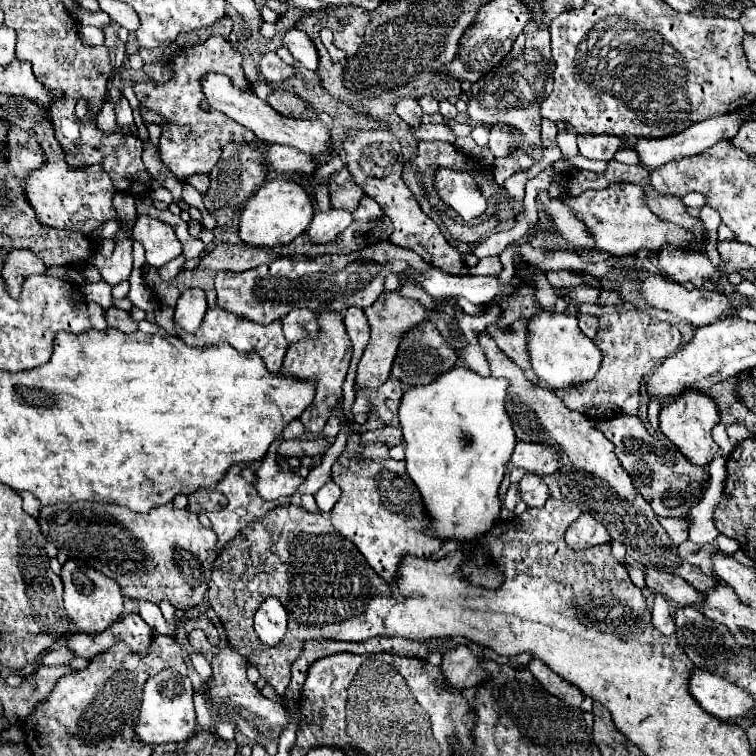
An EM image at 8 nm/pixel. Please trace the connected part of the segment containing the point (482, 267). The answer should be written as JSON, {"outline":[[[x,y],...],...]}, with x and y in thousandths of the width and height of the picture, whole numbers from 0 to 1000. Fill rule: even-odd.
{"outline":[[[648,339],[648,341],[638,341],[630,352],[619,352],[616,349],[616,360],[619,362],[624,362],[624,365],[659,365],[661,360],[664,360],[667,354],[664,354],[664,347],[661,347],[661,341],[659,339]]]}

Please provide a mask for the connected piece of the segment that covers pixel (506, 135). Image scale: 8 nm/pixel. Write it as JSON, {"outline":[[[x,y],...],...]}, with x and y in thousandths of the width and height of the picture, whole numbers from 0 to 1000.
{"outline":[[[656,164],[656,167],[651,167],[646,196],[651,198],[651,204],[653,204],[656,209],[669,206],[669,204],[672,204],[672,198],[675,198],[675,196],[680,196],[680,193],[685,193],[685,190],[680,188],[680,183],[677,183],[677,177],[675,177],[675,169],[672,169],[672,167],[659,167],[659,164]]]}

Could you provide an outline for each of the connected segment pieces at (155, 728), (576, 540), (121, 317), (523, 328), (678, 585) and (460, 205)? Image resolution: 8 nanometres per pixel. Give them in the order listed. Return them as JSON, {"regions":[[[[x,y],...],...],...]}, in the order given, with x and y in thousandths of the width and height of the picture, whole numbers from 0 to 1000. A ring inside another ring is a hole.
{"regions":[[[[214,886],[190,905],[188,937],[180,958],[180,971],[193,984],[222,984],[246,981],[259,971],[259,942],[257,942],[257,910],[249,894],[238,894],[230,886]]],[[[770,680],[749,701],[749,720],[757,728],[775,728],[786,720],[804,720],[804,717],[807,717],[807,706],[780,680]]],[[[143,407],[140,415],[138,415],[138,421],[140,421],[140,426],[143,426],[146,434],[161,437],[167,442],[175,442],[175,439],[183,437],[183,426],[169,413],[164,413],[159,407]]],[[[696,421],[683,423],[672,434],[661,434],[656,426],[643,434],[643,442],[659,455],[659,460],[677,474],[693,492],[704,492],[701,471],[698,471],[698,426]]],[[[854,754],[852,767],[857,772],[857,778],[868,786],[878,786],[884,788],[889,796],[894,796],[897,802],[929,802],[934,794],[929,783],[923,783],[918,775],[913,775],[905,765],[884,759],[884,757],[873,757],[873,754]]],[[[579,222],[574,230],[574,249],[590,272],[595,272],[606,286],[622,294],[643,280],[646,267],[635,251],[635,241],[643,233],[646,230],[638,222],[611,228]]]]}

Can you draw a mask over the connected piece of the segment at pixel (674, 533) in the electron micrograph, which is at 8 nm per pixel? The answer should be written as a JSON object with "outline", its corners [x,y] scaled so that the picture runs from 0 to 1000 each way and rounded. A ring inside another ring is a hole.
{"outline":[[[870,685],[870,690],[876,693],[876,698],[884,704],[884,709],[894,722],[910,712],[910,696],[905,685]]]}

